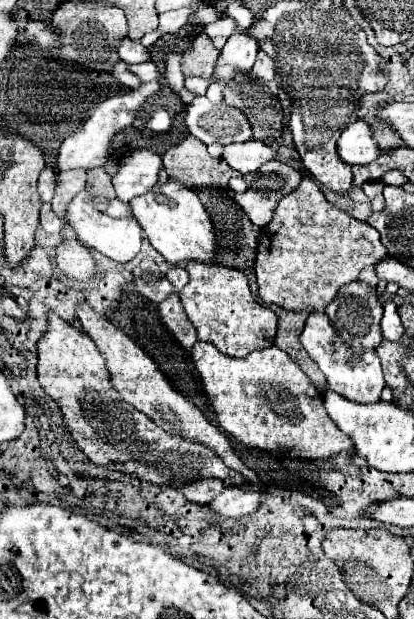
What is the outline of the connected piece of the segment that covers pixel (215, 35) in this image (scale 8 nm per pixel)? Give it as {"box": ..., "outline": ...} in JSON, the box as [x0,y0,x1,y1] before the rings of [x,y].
{"box":[205,17,235,51],"outline":[[[221,17],[221,19],[217,19],[215,23],[205,25],[205,33],[207,33],[207,37],[213,41],[213,47],[215,47],[217,51],[221,51],[221,47],[223,47],[225,41],[227,41],[227,37],[233,33],[233,27],[235,27],[235,23],[233,23],[231,17]]]}

